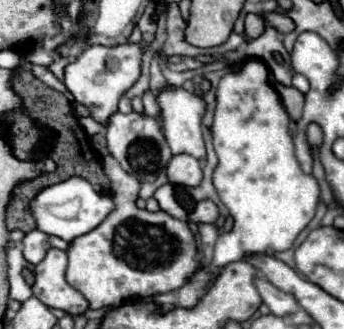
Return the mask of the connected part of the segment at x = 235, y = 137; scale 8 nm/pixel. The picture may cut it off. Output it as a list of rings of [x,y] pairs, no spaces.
[[[247,61],[241,65],[241,71],[229,71],[219,81],[211,133],[219,157],[213,171],[213,185],[233,217],[233,229],[221,233],[211,263],[201,263],[183,287],[151,299],[159,313],[169,313],[177,307],[193,309],[207,293],[217,273],[225,265],[241,261],[245,255],[273,255],[277,251],[287,251],[317,209],[317,179],[305,175],[297,163],[287,111],[279,93],[271,87],[269,71],[261,61]]]

